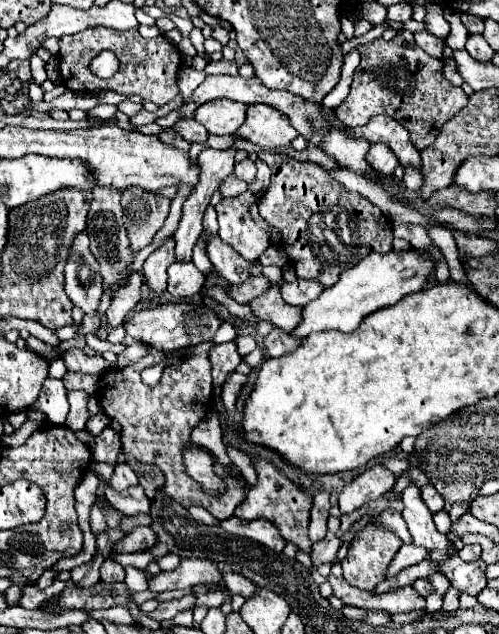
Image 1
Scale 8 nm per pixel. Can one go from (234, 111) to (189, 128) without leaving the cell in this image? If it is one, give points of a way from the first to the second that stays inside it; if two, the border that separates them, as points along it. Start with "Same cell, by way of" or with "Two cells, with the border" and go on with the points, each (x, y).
Two cells, with the border (194, 117), (198, 122), (200, 122), (200, 124), (202, 124), (202, 126), (206, 127), (206, 130), (208, 130), (209, 134)

